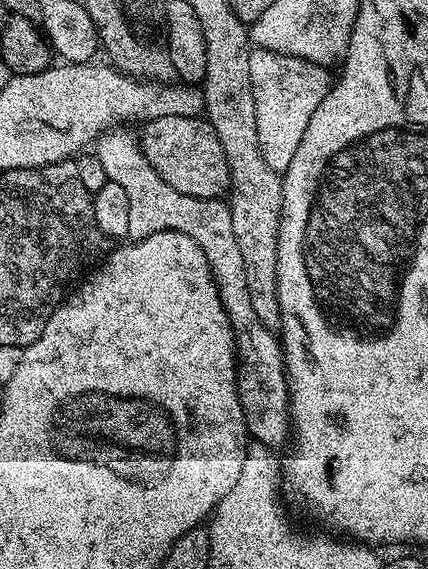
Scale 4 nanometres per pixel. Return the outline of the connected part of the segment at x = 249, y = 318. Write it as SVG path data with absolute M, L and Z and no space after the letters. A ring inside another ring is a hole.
M116 126L105 131L95 141L94 154L106 170L108 179L118 182L130 202L129 241L145 240L150 234L177 232L186 234L206 254L206 262L212 271L212 281L220 295L222 306L228 315L232 333L236 339L236 385L238 402L246 418L249 437L269 450L290 440L290 413L288 410L288 377L284 375L284 349L271 330L258 322L254 306L250 306L250 294L246 290L246 270L242 267L242 250L238 250L238 238L234 238L234 222L230 218L228 204L223 199L194 198L174 190L150 166L140 151L137 133L127 132L127 127Z

